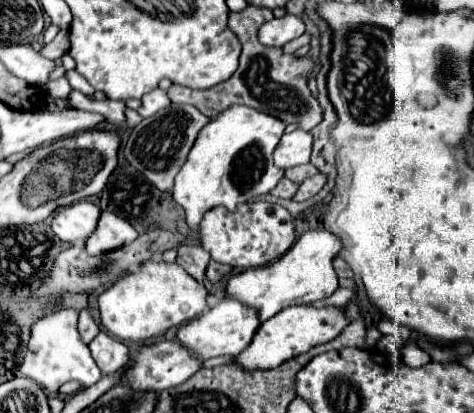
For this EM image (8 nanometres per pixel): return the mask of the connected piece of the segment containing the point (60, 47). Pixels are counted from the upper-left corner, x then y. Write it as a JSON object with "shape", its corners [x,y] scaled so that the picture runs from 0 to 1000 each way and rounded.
{"shape":[[[127,75],[122,85],[118,85],[118,94],[110,99],[110,104],[101,104],[101,109],[93,109],[93,119],[84,123],[89,133],[97,133],[97,138],[105,138],[105,133],[135,133],[135,128],[143,128],[143,119],[148,119],[148,94],[143,94],[143,75]]]}

